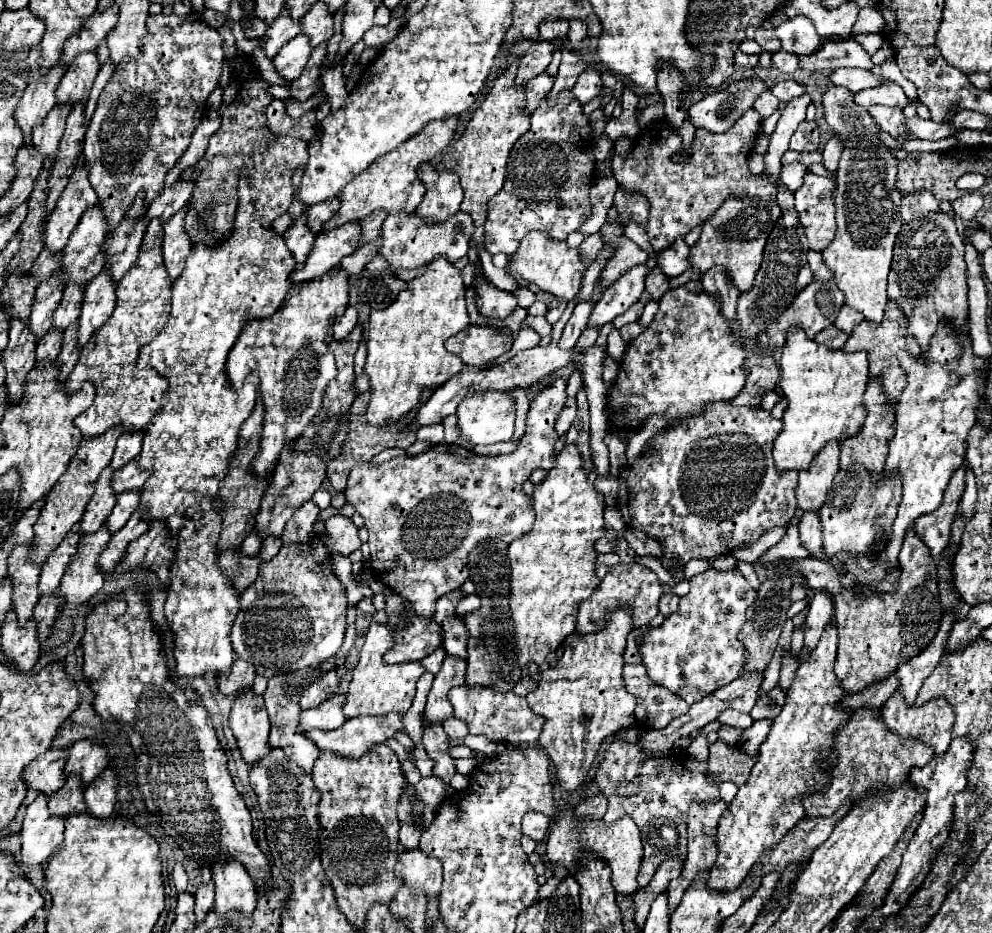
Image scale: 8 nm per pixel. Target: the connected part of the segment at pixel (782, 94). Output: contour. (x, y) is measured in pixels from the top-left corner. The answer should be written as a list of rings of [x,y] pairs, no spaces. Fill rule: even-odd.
[[[792,79],[780,81],[780,83],[776,83],[772,87],[772,93],[778,97],[780,103],[788,103],[790,99],[796,99],[798,95],[802,95],[804,91],[806,91],[806,87],[800,85],[800,83],[796,83],[796,81],[792,81]]]

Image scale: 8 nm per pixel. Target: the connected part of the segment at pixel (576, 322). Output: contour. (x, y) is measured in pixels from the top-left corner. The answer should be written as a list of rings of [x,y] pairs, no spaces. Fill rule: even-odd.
[[[586,301],[586,303],[578,303],[572,311],[572,317],[570,321],[566,323],[562,335],[560,335],[560,341],[558,341],[558,347],[560,349],[572,349],[580,337],[580,333],[586,329],[588,325],[588,317],[590,317],[590,311],[592,311],[592,301]]]

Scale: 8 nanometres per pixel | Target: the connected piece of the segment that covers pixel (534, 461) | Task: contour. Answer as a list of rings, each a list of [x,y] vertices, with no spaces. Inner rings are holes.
[[[558,377],[552,385],[544,387],[532,401],[526,419],[526,435],[518,443],[516,451],[508,455],[480,457],[458,445],[432,445],[428,451],[416,457],[402,455],[382,465],[368,461],[360,463],[350,471],[344,495],[346,501],[356,509],[356,513],[362,515],[364,527],[370,533],[370,567],[384,585],[406,597],[406,601],[412,603],[418,615],[428,619],[434,617],[436,599],[452,589],[458,589],[468,579],[470,573],[466,565],[466,555],[476,547],[476,543],[480,543],[482,539],[502,539],[504,543],[512,543],[512,539],[518,539],[526,531],[530,531],[534,523],[534,509],[530,497],[522,491],[522,483],[530,479],[534,469],[554,467],[554,445],[558,441],[554,423],[564,403],[566,381]]]

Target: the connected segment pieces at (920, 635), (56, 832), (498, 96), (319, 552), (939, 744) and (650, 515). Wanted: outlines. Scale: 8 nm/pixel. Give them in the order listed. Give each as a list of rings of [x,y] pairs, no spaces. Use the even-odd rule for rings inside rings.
[[[910,529],[906,533],[906,543],[902,545],[902,551],[900,551],[898,565],[900,565],[902,573],[900,573],[898,589],[894,593],[874,593],[874,597],[870,597],[870,591],[860,585],[846,589],[842,583],[842,575],[846,575],[846,567],[834,567],[832,563],[820,561],[814,557],[796,559],[792,563],[786,561],[784,565],[802,571],[802,575],[810,581],[810,589],[816,589],[816,591],[822,589],[822,591],[828,591],[834,595],[836,613],[840,613],[840,623],[838,623],[840,643],[838,643],[838,659],[836,659],[834,671],[842,683],[842,689],[848,695],[860,693],[870,683],[888,677],[900,663],[918,655],[918,651],[922,651],[934,639],[934,635],[938,631],[938,623],[942,617],[942,605],[940,605],[940,593],[938,593],[938,563],[930,555],[930,551],[926,551],[926,545],[922,543],[922,539],[918,539],[918,535],[914,535],[914,529]]]
[[[38,797],[26,807],[22,823],[22,865],[34,867],[46,863],[46,859],[62,845],[64,821],[58,815],[50,815],[48,797]]]
[[[516,63],[510,65],[494,83],[494,87],[490,89],[490,93],[486,95],[484,101],[476,103],[470,111],[470,121],[464,129],[464,137],[460,139],[452,139],[448,149],[442,151],[442,155],[438,157],[438,161],[434,159],[434,165],[438,171],[454,171],[460,177],[462,189],[464,189],[464,201],[462,201],[462,211],[470,213],[476,225],[476,233],[472,237],[472,245],[478,250],[479,260],[486,277],[496,287],[509,292],[514,292],[519,287],[515,278],[508,275],[503,268],[497,268],[492,263],[492,255],[485,250],[482,245],[482,237],[484,237],[484,221],[486,221],[486,203],[490,201],[490,197],[494,197],[504,183],[504,175],[506,175],[506,163],[508,163],[508,155],[510,149],[514,147],[514,143],[528,131],[530,127],[530,117],[524,109],[526,99],[524,99],[524,85],[518,87],[514,83],[514,75],[516,75]]]
[[[316,539],[316,545],[282,545],[280,553],[262,563],[260,565],[260,573],[256,577],[256,581],[240,595],[240,613],[234,621],[234,627],[232,627],[232,645],[234,645],[234,651],[238,653],[240,659],[246,659],[250,663],[256,665],[258,673],[268,673],[268,675],[276,675],[276,673],[292,673],[292,671],[298,671],[302,667],[314,667],[316,663],[322,663],[330,657],[334,657],[338,653],[338,649],[342,647],[342,641],[344,641],[344,633],[346,633],[346,609],[348,609],[348,599],[346,599],[346,589],[342,587],[342,583],[338,581],[338,577],[334,575],[334,569],[332,569],[332,559],[328,561],[328,551],[324,547],[322,541]]]
[[[894,691],[882,707],[882,717],[884,717],[886,725],[892,731],[896,731],[902,739],[914,735],[920,741],[932,745],[934,755],[942,755],[950,745],[950,739],[952,739],[950,731],[954,725],[954,709],[944,699],[934,699],[930,703],[924,703],[922,707],[906,707],[906,699],[902,699],[902,695],[898,695],[898,691]]]
[[[710,403],[710,407],[706,407],[706,411],[702,411],[702,415],[690,415],[686,419],[676,419],[674,423],[670,423],[666,429],[662,429],[660,433],[656,433],[654,437],[650,437],[646,441],[648,445],[648,453],[640,453],[634,461],[630,461],[618,475],[618,507],[620,513],[624,517],[626,523],[634,523],[634,529],[644,531],[648,535],[652,535],[654,539],[658,539],[664,547],[664,559],[680,559],[680,561],[690,561],[690,559],[712,559],[718,555],[728,555],[732,549],[748,545],[752,541],[756,541],[764,531],[772,529],[772,527],[784,527],[796,511],[796,499],[794,499],[794,491],[798,485],[798,473],[796,471],[786,471],[786,475],[778,475],[778,469],[774,467],[774,459],[772,459],[772,443],[778,437],[778,431],[782,431],[782,421],[774,419],[768,411],[764,409],[752,409],[752,407],[734,407],[732,403]]]

